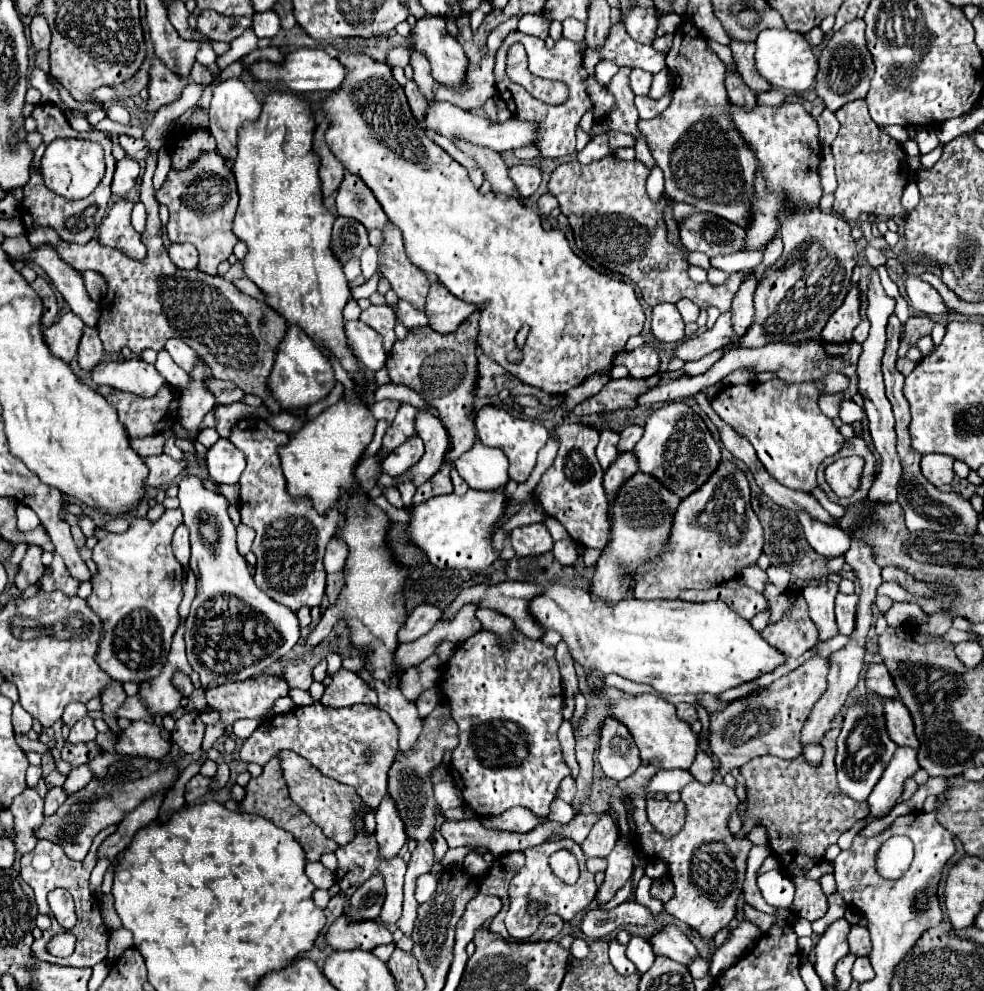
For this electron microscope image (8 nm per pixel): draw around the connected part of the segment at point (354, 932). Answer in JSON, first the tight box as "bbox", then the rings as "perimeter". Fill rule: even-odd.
{"bbox":[326,916,392,950],"perimeter":[[[338,916],[326,930],[326,942],[332,948],[360,948],[372,950],[380,944],[390,944],[392,936],[384,924],[374,920],[370,922],[352,922],[346,916]]]}

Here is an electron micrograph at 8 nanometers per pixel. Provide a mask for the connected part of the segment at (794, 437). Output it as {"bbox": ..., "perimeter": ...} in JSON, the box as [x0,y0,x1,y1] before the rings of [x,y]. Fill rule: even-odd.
{"bbox":[712,370,850,492],"perimeter":[[[828,370],[820,380],[800,384],[784,384],[778,378],[772,378],[764,384],[750,382],[724,386],[712,402],[712,408],[728,426],[734,428],[734,432],[740,432],[754,446],[758,460],[772,478],[786,488],[812,492],[816,488],[816,470],[820,462],[826,456],[836,454],[844,444],[840,430],[818,408],[820,384],[828,394],[836,394],[850,386],[850,378],[838,370]]]}

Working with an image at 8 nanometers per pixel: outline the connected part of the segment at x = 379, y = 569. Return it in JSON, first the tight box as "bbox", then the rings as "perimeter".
{"bbox":[304,494,406,682],"perimeter":[[[366,494],[350,496],[348,510],[346,510],[346,524],[336,534],[344,538],[350,548],[350,554],[344,566],[346,586],[342,588],[338,602],[334,606],[328,606],[318,626],[310,630],[304,646],[310,650],[316,648],[330,634],[336,620],[344,618],[350,628],[352,642],[362,648],[362,654],[368,652],[366,670],[370,670],[376,680],[388,682],[388,676],[394,670],[398,670],[398,666],[392,660],[392,654],[398,646],[396,632],[404,626],[404,620],[406,620],[404,598],[402,598],[402,584],[404,584],[406,572],[398,564],[394,564],[386,548],[386,542],[384,542],[384,534],[388,528],[386,514],[380,508],[368,504],[366,498],[368,498]]]}

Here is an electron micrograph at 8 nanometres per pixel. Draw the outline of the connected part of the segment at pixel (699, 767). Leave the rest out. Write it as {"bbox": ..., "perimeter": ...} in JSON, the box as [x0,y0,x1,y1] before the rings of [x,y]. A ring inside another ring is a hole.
{"bbox":[690,740,712,784],"perimeter":[[[698,740],[698,754],[696,754],[696,760],[694,760],[694,764],[692,764],[690,770],[696,776],[696,780],[700,780],[704,784],[712,780],[712,758],[710,758],[710,754],[706,754],[700,748],[700,740]]]}

